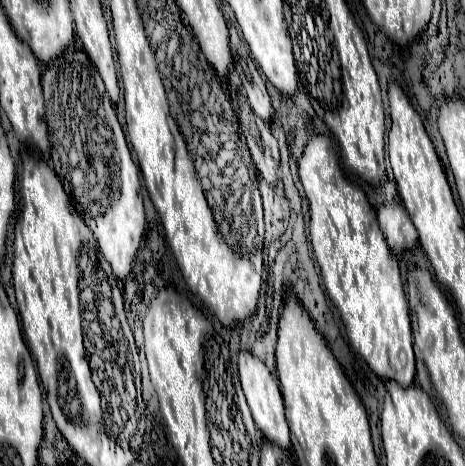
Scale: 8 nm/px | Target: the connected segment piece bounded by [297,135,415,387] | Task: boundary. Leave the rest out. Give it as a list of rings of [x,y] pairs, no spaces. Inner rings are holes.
[[[325,135],[309,137],[297,165],[309,199],[309,235],[313,253],[319,261],[327,293],[341,313],[351,347],[365,359],[379,379],[393,379],[403,387],[411,385],[415,379],[415,355],[399,261],[387,247],[381,229],[371,227],[375,213],[365,193],[357,187],[349,187],[331,141]]]

